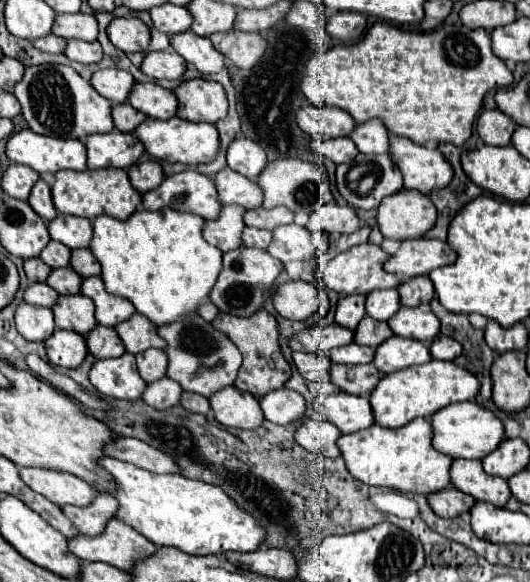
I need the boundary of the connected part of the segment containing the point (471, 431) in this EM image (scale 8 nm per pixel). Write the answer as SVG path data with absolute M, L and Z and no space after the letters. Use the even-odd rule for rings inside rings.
M476 402L448 404L448 408L442 408L442 412L430 416L430 426L432 426L432 446L438 452L448 454L452 458L482 460L504 440L502 422L490 410L478 406Z

